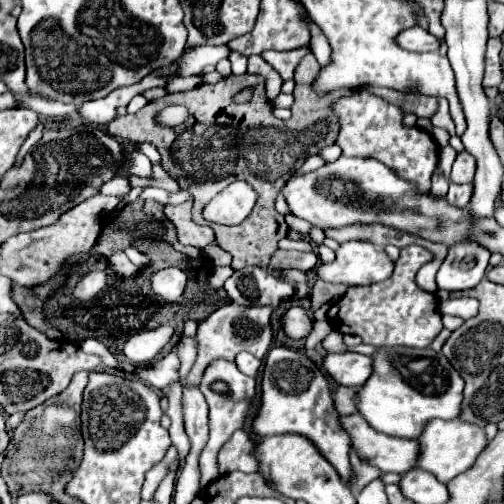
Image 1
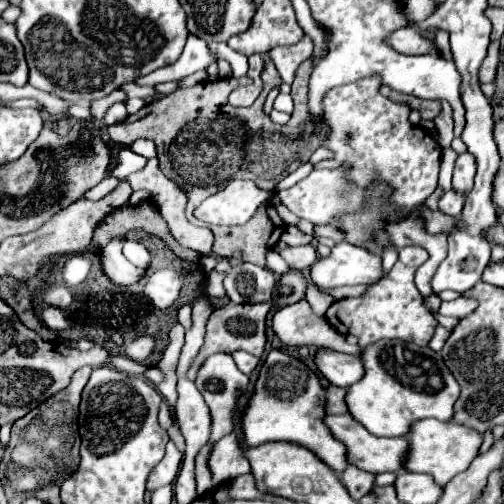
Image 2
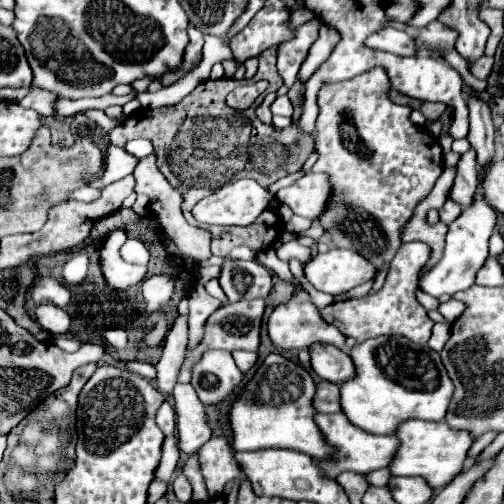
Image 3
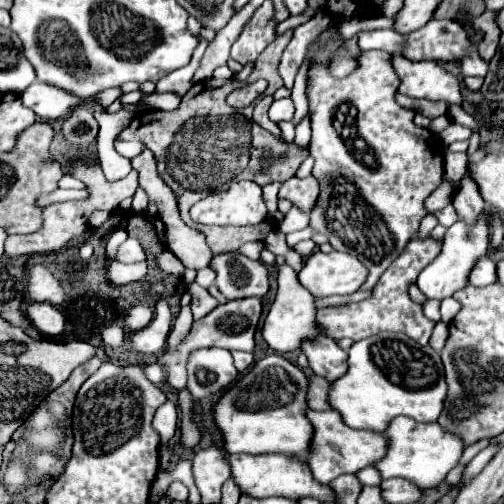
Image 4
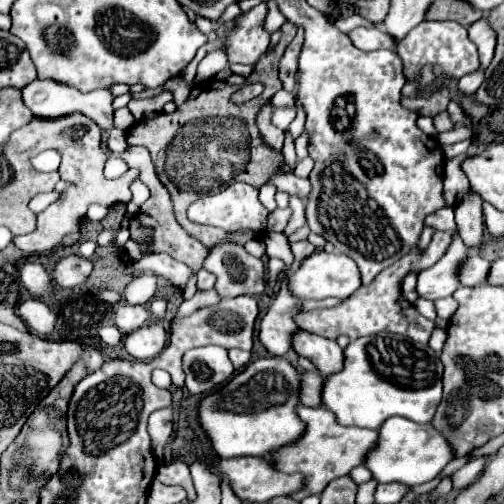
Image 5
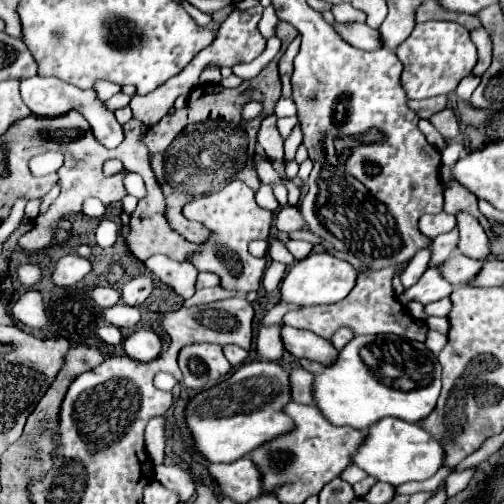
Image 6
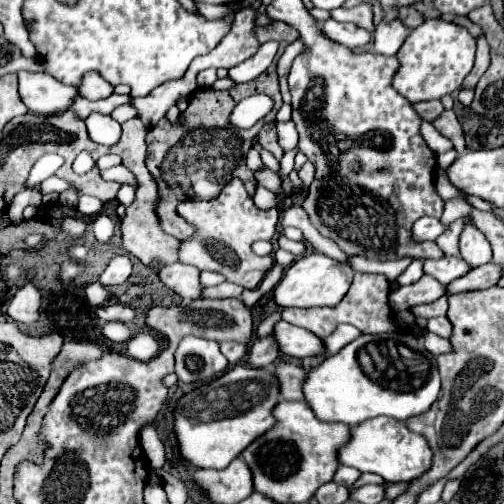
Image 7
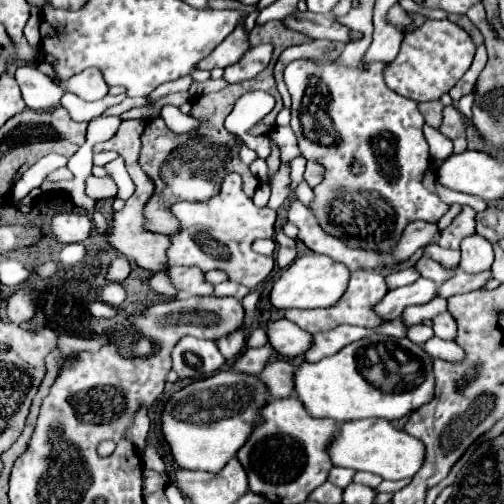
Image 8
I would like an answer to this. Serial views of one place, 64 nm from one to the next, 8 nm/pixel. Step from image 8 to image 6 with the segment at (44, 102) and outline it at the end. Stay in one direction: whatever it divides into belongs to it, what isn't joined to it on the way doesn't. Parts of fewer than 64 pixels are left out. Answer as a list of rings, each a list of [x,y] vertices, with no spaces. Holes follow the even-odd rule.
[[[32,76],[28,80],[20,80],[20,92],[22,92],[22,100],[24,104],[32,110],[34,116],[44,116],[44,118],[54,118],[54,116],[60,116],[60,114],[66,114],[68,110],[80,110],[84,114],[84,118],[88,120],[92,132],[94,132],[94,138],[106,146],[106,148],[116,148],[124,134],[122,134],[122,126],[116,124],[116,118],[110,110],[104,108],[104,104],[96,98],[96,94],[92,90],[80,90],[76,86],[70,86],[62,80],[56,80],[56,78],[50,78],[50,76]]]

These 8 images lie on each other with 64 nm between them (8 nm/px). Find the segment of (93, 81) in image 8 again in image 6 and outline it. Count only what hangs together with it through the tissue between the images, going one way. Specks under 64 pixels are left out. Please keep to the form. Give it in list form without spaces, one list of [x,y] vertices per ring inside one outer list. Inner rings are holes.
[[[98,80],[96,84],[94,84],[94,88],[92,88],[94,92],[96,92],[96,96],[100,98],[100,100],[108,100],[110,96],[114,96],[116,92],[120,92],[120,86],[116,86],[116,84],[112,84],[112,82],[104,82],[104,80]]]

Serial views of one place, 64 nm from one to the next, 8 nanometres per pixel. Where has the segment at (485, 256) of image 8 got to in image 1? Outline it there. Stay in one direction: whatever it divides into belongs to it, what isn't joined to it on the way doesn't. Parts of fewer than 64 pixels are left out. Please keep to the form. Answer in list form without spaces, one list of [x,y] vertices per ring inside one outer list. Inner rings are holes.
[[[460,152],[454,160],[450,180],[454,184],[472,184],[474,172],[476,172],[476,160],[468,152]]]

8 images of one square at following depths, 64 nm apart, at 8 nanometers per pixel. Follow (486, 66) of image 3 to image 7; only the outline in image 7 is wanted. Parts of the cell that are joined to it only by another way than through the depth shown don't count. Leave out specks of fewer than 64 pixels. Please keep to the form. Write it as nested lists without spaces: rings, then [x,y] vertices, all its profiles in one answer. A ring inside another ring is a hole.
[[[424,20],[418,28],[412,30],[396,54],[400,68],[394,74],[392,86],[412,104],[442,98],[444,94],[458,90],[464,76],[472,70],[474,52],[476,40],[468,34],[466,28],[446,20]]]

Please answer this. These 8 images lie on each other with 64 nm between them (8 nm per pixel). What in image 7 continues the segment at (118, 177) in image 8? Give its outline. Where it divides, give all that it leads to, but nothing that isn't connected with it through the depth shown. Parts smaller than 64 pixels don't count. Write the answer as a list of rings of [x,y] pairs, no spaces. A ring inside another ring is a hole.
[[[122,184],[121,188],[118,191],[116,199],[123,203],[125,207],[130,206],[135,198],[135,187],[128,184]]]

